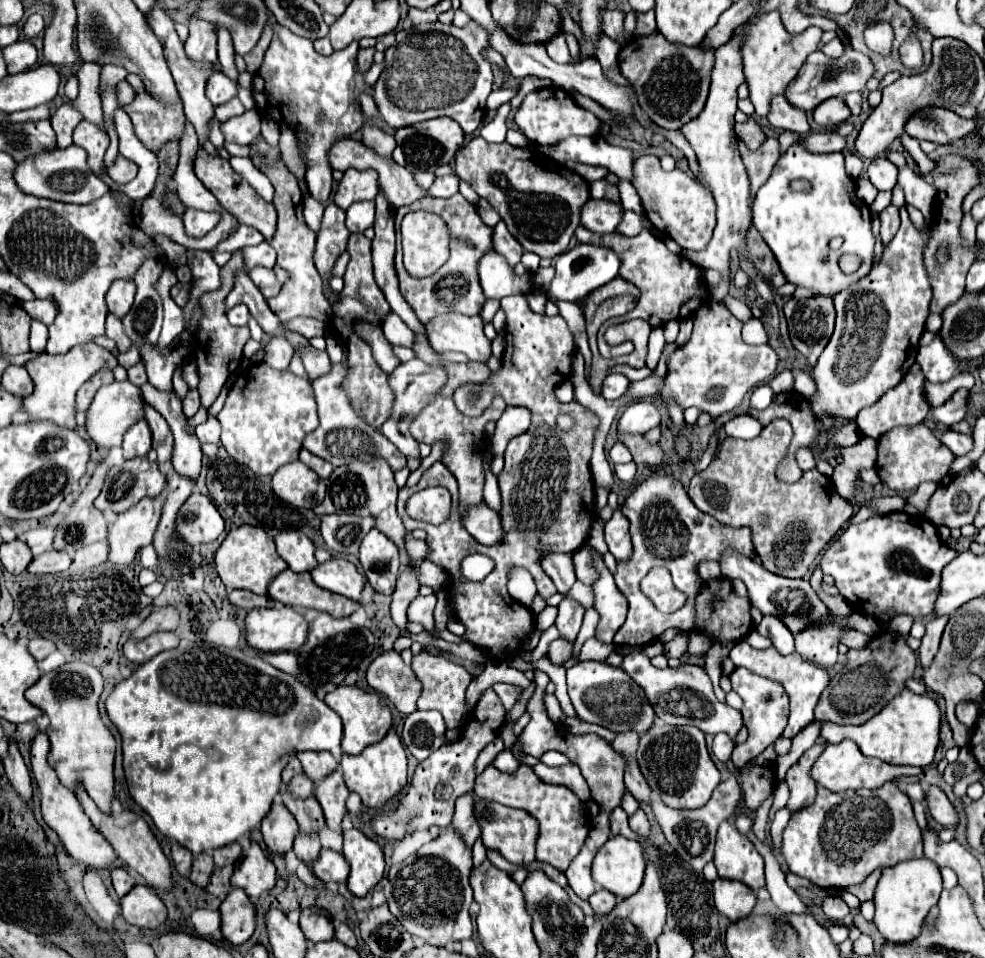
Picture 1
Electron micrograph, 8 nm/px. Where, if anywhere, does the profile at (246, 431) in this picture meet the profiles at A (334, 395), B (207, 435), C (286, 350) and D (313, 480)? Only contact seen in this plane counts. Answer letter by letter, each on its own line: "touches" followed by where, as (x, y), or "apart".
A: touches (316, 413)
B: touches (220, 429)
C: touches (273, 368)
D: touches (284, 465)

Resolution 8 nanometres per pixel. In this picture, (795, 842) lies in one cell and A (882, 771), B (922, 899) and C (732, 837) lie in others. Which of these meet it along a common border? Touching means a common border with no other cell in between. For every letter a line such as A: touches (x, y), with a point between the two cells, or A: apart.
A: touches (851, 788)
B: touches (901, 861)
C: apart

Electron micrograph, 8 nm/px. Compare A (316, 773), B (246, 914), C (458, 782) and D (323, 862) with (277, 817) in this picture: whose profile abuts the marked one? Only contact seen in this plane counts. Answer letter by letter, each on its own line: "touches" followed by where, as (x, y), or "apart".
A: apart
B: apart
C: apart
D: apart

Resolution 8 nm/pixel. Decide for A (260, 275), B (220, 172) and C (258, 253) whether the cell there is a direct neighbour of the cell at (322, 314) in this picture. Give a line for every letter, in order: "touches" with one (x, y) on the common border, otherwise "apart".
A: touches (277, 294)
B: touches (276, 221)
C: touches (273, 249)

